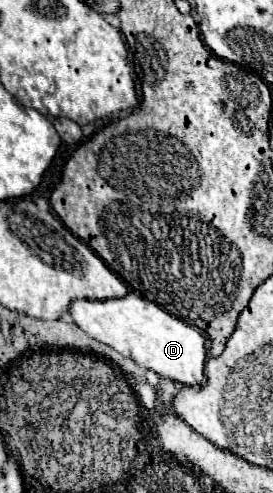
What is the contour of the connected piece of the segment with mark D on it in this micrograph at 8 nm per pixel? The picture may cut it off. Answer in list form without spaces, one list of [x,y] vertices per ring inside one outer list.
[[[129,293],[123,299],[111,299],[111,301],[75,301],[71,305],[71,317],[77,323],[77,327],[81,327],[93,339],[113,347],[123,357],[131,357],[137,365],[157,373],[159,377],[165,377],[165,379],[171,379],[175,383],[183,383],[189,387],[197,387],[197,385],[205,383],[205,373],[203,373],[205,361],[207,361],[205,335],[199,333],[199,329],[195,325],[183,323],[181,319],[169,315],[167,311],[153,305],[151,301],[137,297],[135,293]]]

